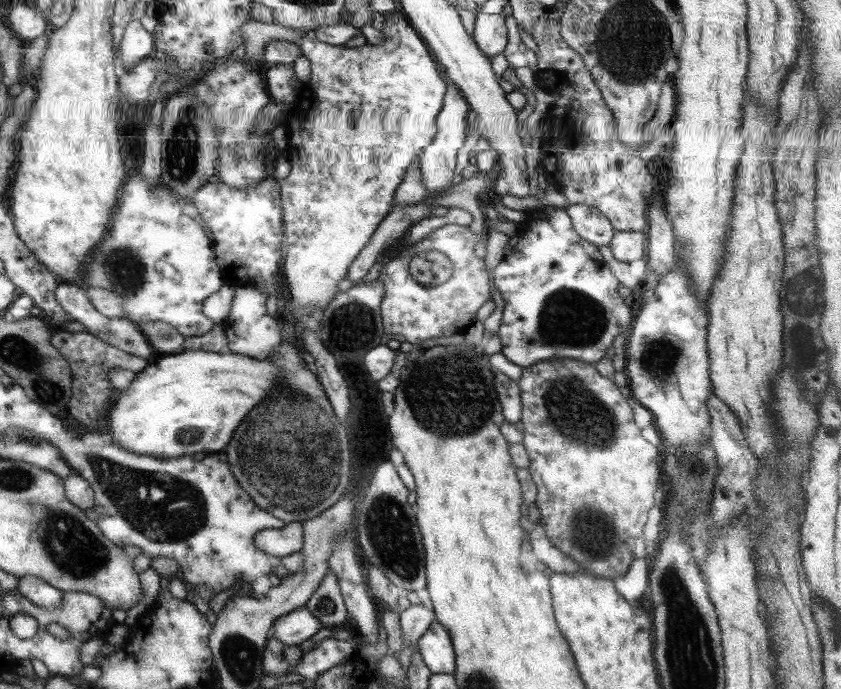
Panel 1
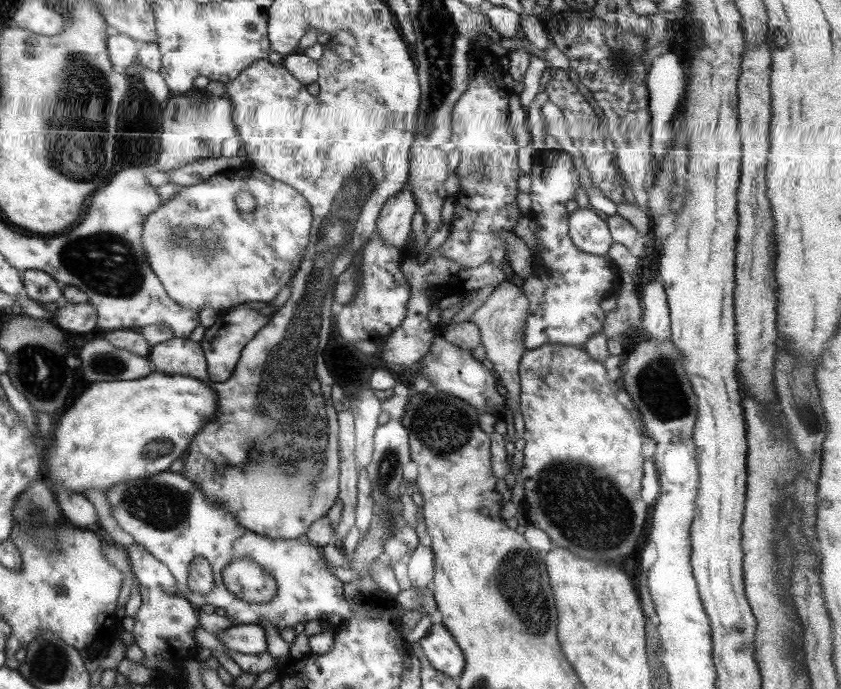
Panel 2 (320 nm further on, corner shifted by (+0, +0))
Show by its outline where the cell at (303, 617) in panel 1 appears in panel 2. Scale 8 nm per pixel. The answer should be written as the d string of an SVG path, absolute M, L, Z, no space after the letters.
M252 623L234 624L224 630L215 632L216 639L228 650L240 654L262 654L268 652L264 627Z

